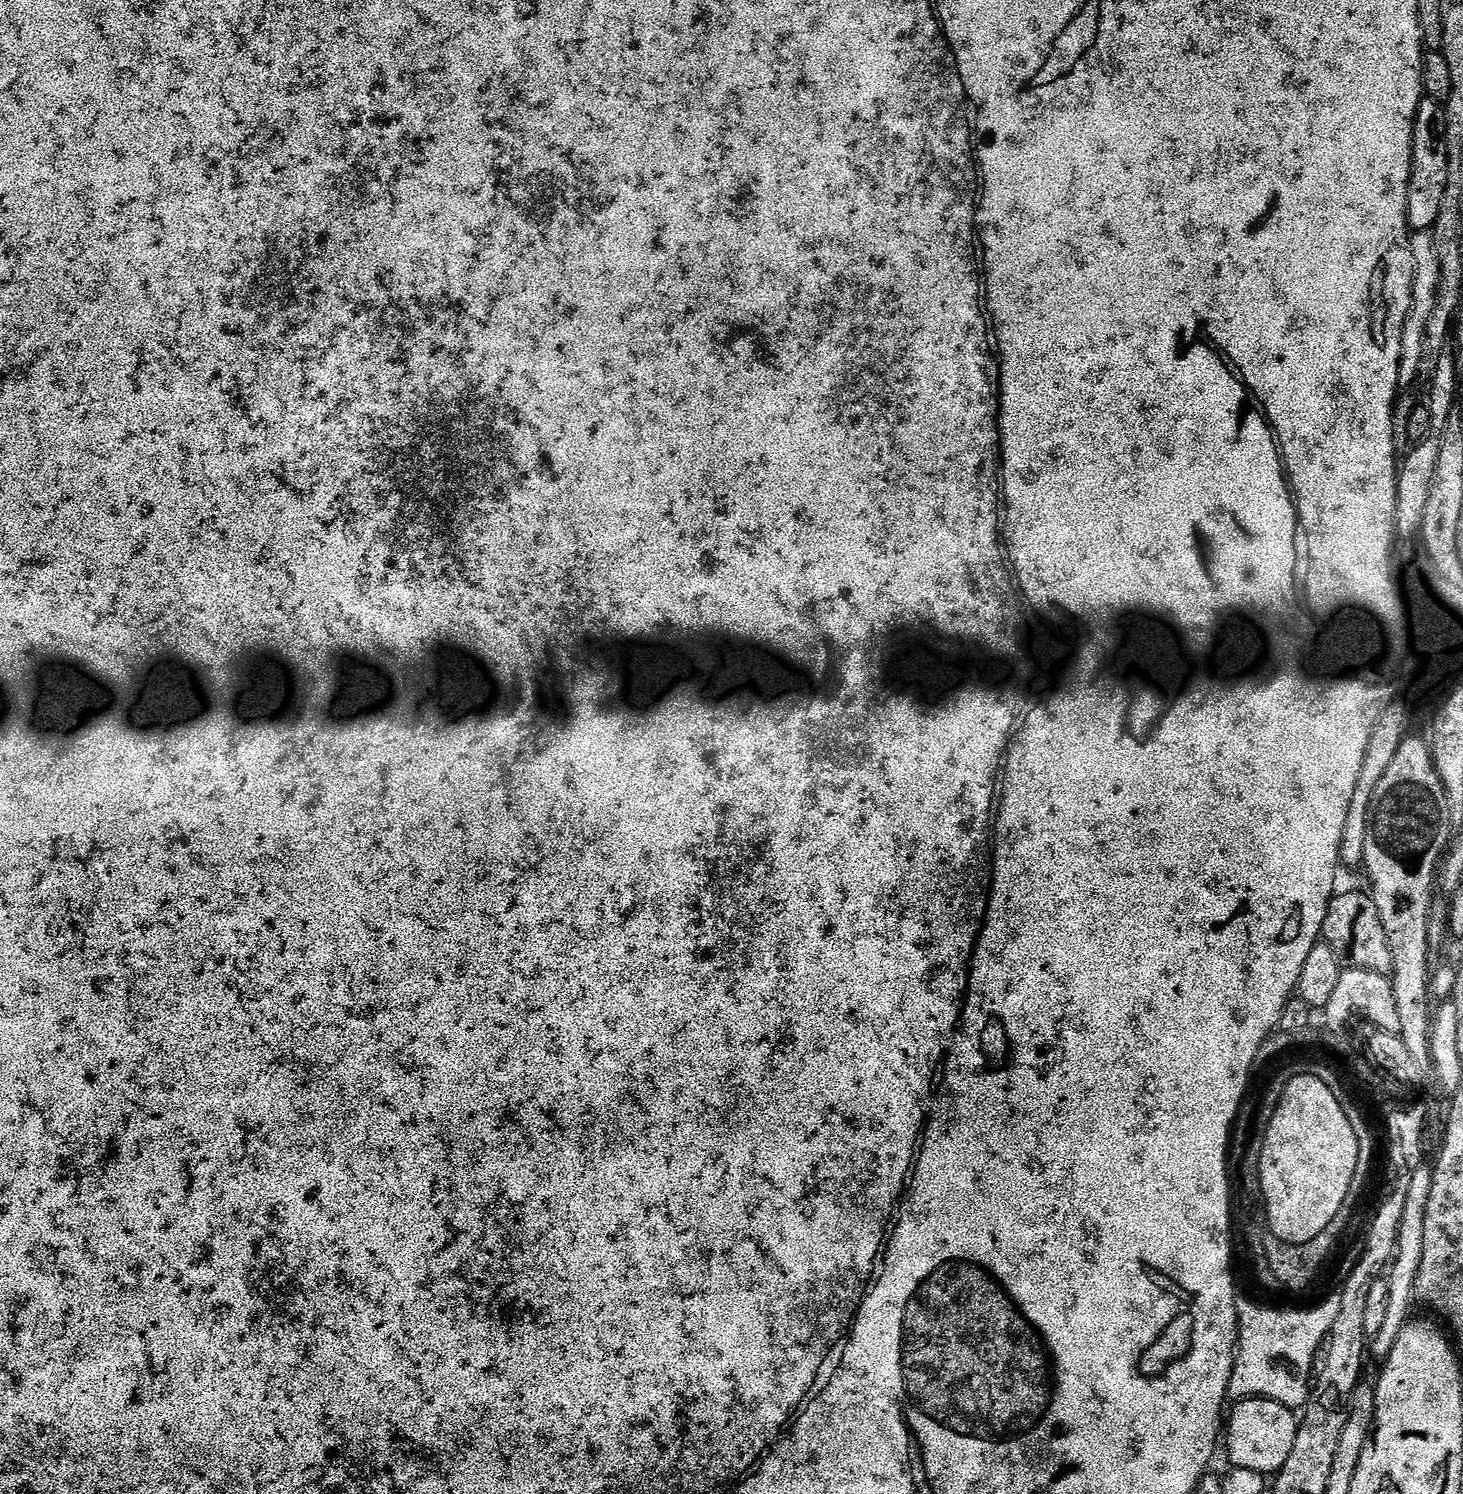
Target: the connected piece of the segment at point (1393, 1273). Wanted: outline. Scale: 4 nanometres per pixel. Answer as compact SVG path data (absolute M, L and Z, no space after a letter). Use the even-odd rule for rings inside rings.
M1421 1166L1411 1173L1412 1181L1406 1199L1406 1210L1402 1214L1402 1226L1398 1230L1396 1257L1386 1273L1390 1288L1390 1307L1383 1321L1382 1330L1370 1340L1371 1355L1386 1358L1390 1350L1394 1350L1394 1342L1398 1342L1398 1334L1410 1322L1413 1315L1412 1304L1416 1300L1416 1279L1418 1270L1422 1267L1422 1234L1426 1231L1426 1202L1430 1202L1430 1186L1432 1185L1432 1168ZM1409 1315L1409 1316L1408 1316Z

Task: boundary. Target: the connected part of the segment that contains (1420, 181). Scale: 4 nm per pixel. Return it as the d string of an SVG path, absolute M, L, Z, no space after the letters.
M1428 97L1421 100L1415 120L1415 134L1412 138L1412 168L1407 196L1407 220L1413 231L1433 229L1438 218L1442 194L1444 194L1444 186L1447 182L1446 147L1439 144L1439 130L1444 125L1443 107L1436 100Z

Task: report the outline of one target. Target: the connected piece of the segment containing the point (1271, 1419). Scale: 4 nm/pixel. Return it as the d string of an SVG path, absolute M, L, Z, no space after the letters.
M1259 1398L1239 1401L1233 1408L1236 1409L1233 1412L1231 1409L1226 1420L1226 1444L1228 1440L1228 1456L1232 1459L1231 1467L1265 1474L1279 1472L1286 1458L1290 1458L1290 1450L1294 1450L1297 1413L1273 1400Z

